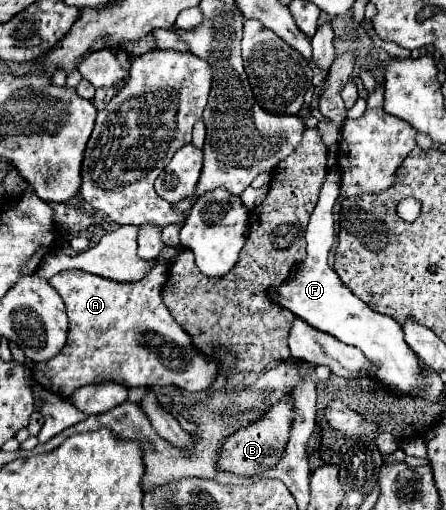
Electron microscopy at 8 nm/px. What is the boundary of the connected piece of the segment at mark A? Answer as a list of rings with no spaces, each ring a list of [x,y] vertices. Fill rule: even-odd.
[[[154,265],[152,271],[150,271],[142,281],[136,281],[136,283],[116,283],[116,281],[110,281],[110,279],[104,279],[104,277],[98,277],[98,275],[90,275],[90,273],[80,271],[80,269],[68,269],[68,271],[60,271],[60,273],[56,273],[56,275],[50,279],[50,285],[60,293],[60,297],[62,297],[62,301],[64,301],[64,305],[66,305],[68,323],[70,323],[68,341],[66,341],[64,349],[62,349],[54,359],[50,359],[50,361],[46,361],[46,363],[38,363],[38,365],[34,365],[34,369],[32,369],[32,371],[34,371],[34,379],[36,379],[44,389],[52,391],[52,393],[58,395],[58,397],[68,397],[68,395],[72,395],[72,391],[76,391],[76,389],[80,389],[80,387],[84,387],[84,385],[94,385],[94,383],[104,383],[104,381],[126,383],[128,387],[176,385],[176,387],[186,389],[186,391],[204,391],[204,389],[208,389],[208,387],[216,381],[216,377],[218,377],[218,373],[220,373],[220,371],[218,371],[218,365],[216,365],[214,359],[210,359],[208,355],[200,353],[200,351],[194,347],[194,343],[192,343],[192,339],[188,337],[188,333],[186,333],[186,331],[174,321],[172,313],[170,313],[168,307],[164,305],[160,293],[162,293],[162,289],[164,289],[166,277],[168,277],[168,267],[162,267],[162,265]]]

